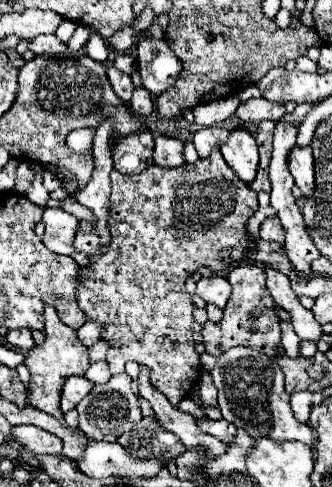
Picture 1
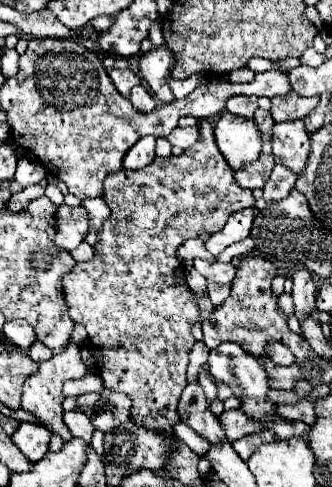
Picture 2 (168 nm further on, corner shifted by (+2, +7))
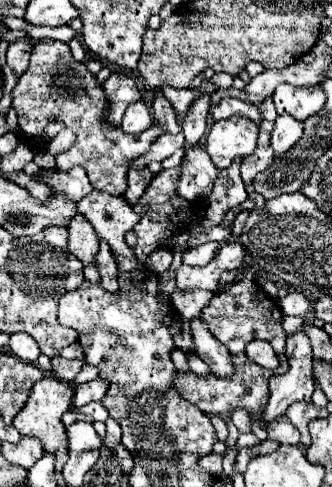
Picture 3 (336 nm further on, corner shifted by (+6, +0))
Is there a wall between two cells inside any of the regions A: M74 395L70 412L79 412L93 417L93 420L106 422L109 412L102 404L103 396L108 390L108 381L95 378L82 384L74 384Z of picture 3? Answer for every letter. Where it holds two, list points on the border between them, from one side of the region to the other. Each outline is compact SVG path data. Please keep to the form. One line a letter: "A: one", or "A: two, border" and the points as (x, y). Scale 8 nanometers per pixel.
A: two, border (100, 400), (89, 401), (81, 406), (72, 405)

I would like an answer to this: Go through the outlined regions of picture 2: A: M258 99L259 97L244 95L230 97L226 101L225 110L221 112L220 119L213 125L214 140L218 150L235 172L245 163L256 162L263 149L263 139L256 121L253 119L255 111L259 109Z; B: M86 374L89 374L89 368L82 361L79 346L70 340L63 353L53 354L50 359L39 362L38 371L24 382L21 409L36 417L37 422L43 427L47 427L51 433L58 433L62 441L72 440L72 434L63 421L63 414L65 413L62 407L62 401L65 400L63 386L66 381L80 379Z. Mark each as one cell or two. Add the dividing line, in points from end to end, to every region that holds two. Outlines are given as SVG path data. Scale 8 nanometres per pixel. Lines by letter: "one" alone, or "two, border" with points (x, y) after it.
A: two, border (225, 110), (246, 118), (252, 118)
B: one

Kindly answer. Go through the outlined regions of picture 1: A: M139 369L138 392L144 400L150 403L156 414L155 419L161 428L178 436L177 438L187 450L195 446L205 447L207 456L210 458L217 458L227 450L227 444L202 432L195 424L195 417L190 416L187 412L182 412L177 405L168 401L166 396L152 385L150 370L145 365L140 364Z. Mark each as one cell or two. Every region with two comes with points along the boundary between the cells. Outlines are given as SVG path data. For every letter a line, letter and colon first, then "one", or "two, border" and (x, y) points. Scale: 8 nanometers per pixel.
A: one

